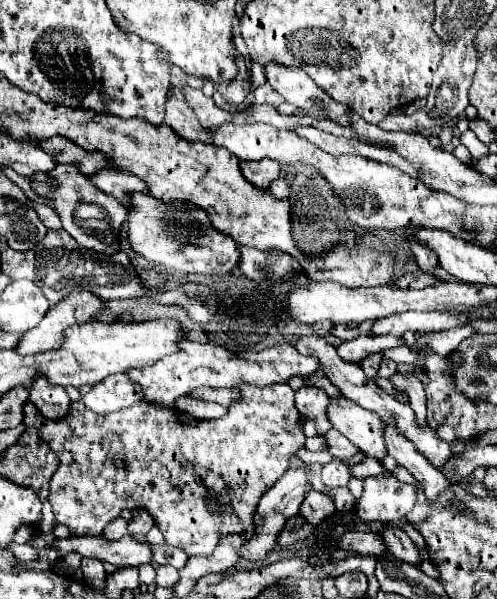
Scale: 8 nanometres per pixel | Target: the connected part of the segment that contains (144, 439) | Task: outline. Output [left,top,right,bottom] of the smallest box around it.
[22,383,306,555]

